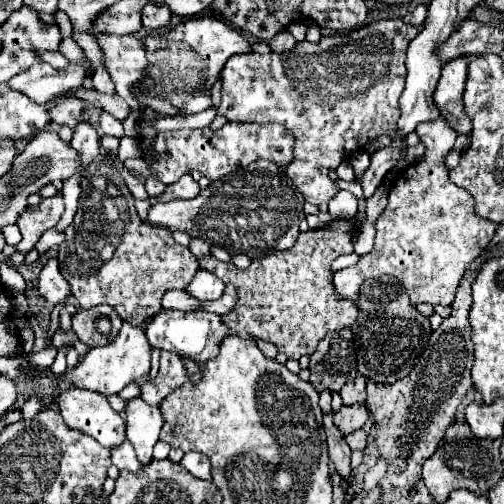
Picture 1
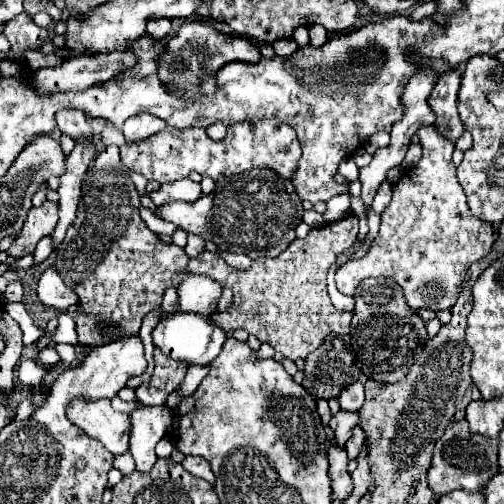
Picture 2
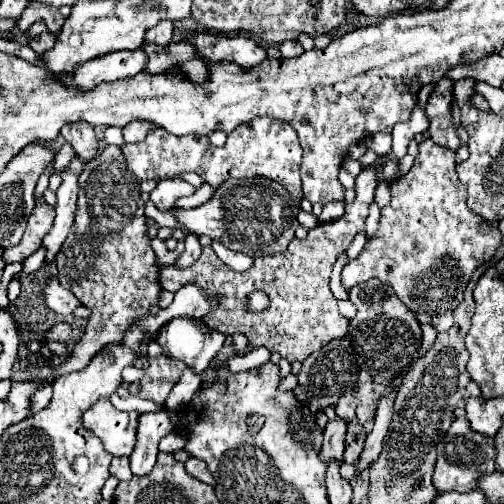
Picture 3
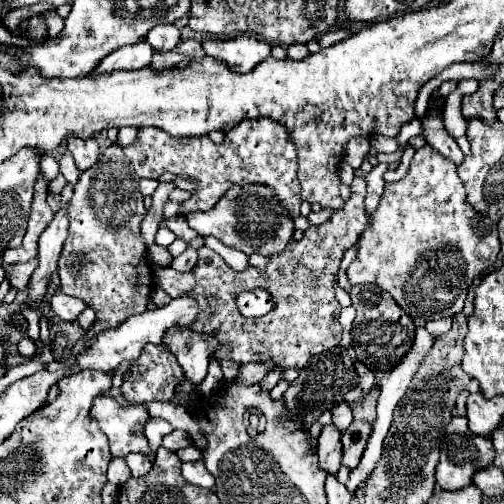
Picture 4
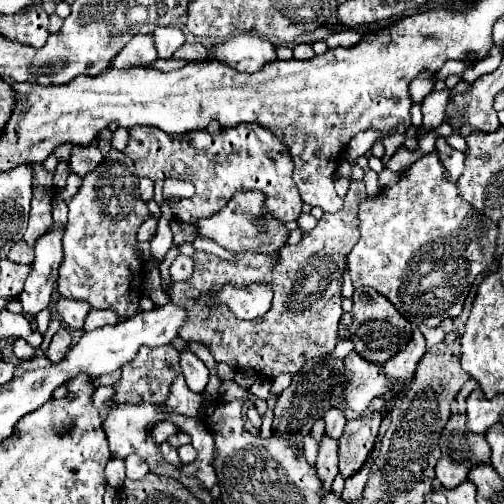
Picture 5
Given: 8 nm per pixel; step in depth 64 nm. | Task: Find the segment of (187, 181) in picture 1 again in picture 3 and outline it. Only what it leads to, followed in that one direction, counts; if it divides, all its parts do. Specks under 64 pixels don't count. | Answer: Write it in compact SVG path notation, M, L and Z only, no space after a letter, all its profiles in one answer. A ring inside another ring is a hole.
M182 178L160 180L158 186L150 192L150 200L156 204L158 210L170 210L178 198L192 196L194 192L196 192L196 188Z

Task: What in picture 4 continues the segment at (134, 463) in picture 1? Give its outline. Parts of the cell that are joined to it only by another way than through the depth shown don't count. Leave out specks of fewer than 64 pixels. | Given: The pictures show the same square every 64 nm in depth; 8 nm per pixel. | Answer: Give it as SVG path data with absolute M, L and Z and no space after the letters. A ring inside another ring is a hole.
M112 458L110 466L108 466L108 482L112 484L124 484L132 474L128 472L128 464L124 458Z

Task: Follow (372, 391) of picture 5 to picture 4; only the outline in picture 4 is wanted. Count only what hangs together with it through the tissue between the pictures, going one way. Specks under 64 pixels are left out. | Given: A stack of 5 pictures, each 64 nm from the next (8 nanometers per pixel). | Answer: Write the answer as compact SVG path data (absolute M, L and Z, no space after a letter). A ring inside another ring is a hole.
M356 362L356 372L358 372L358 388L362 390L362 396L368 394L374 386L376 386L376 378L374 374L360 362Z

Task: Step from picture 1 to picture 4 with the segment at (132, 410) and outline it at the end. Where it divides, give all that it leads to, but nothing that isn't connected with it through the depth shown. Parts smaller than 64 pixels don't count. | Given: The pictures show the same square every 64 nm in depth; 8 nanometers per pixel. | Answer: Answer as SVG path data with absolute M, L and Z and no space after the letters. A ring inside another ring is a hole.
M150 416L148 418L148 424L144 428L144 434L146 434L146 440L148 440L148 446L152 448L152 454L156 454L156 450L160 448L160 442L166 434L170 434L174 428L164 420L164 418L154 418ZM140 452L130 454L130 456L125 458L125 460L128 462L130 472L132 472L132 476L134 476L134 478L142 478L142 476L146 476L146 474L152 470L152 460L150 460L148 456L140 454Z

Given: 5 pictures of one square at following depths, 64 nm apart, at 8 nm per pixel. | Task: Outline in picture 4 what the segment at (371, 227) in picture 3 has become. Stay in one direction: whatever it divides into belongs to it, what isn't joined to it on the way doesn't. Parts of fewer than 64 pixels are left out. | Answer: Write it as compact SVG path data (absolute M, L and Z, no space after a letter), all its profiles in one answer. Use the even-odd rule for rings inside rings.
M379 163L376 167L372 169L371 172L362 174L362 177L367 181L365 208L368 213L373 212L376 209L376 207L372 207L372 205L379 205L379 201L385 187L383 175L387 171L387 169L388 164Z

